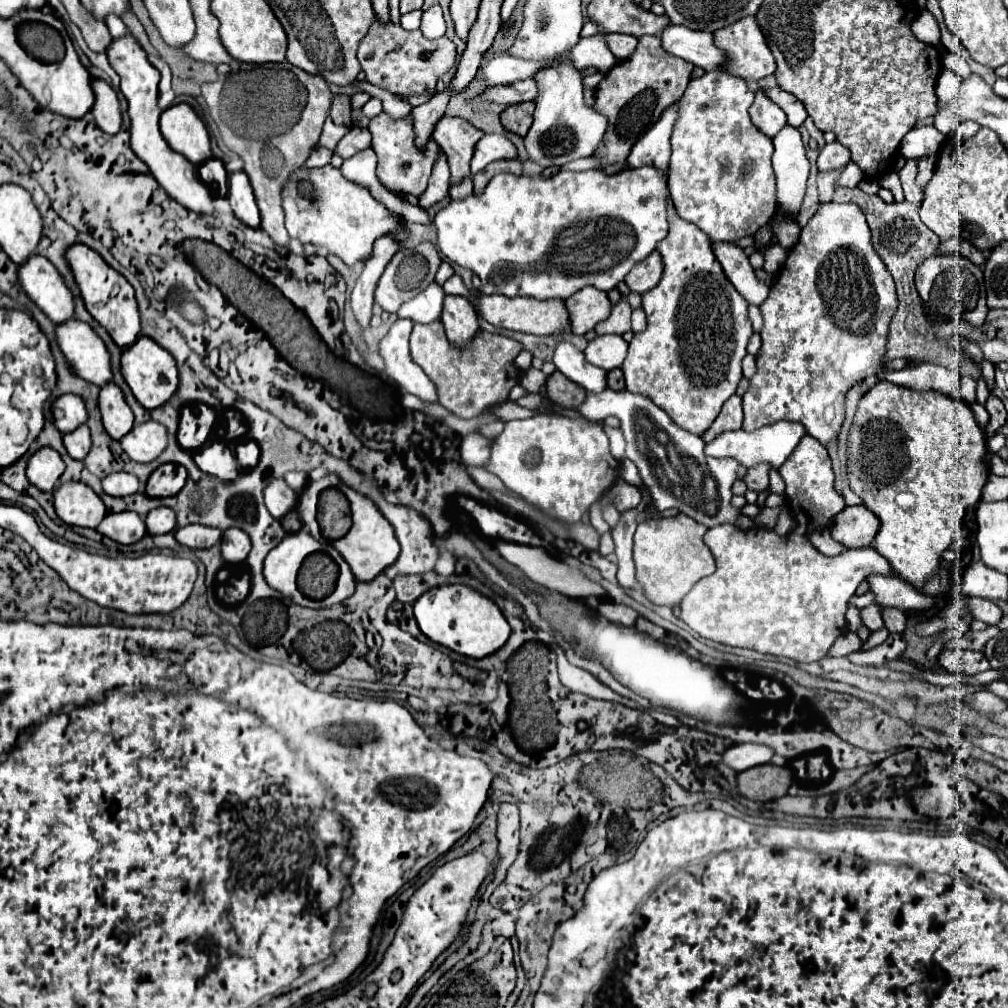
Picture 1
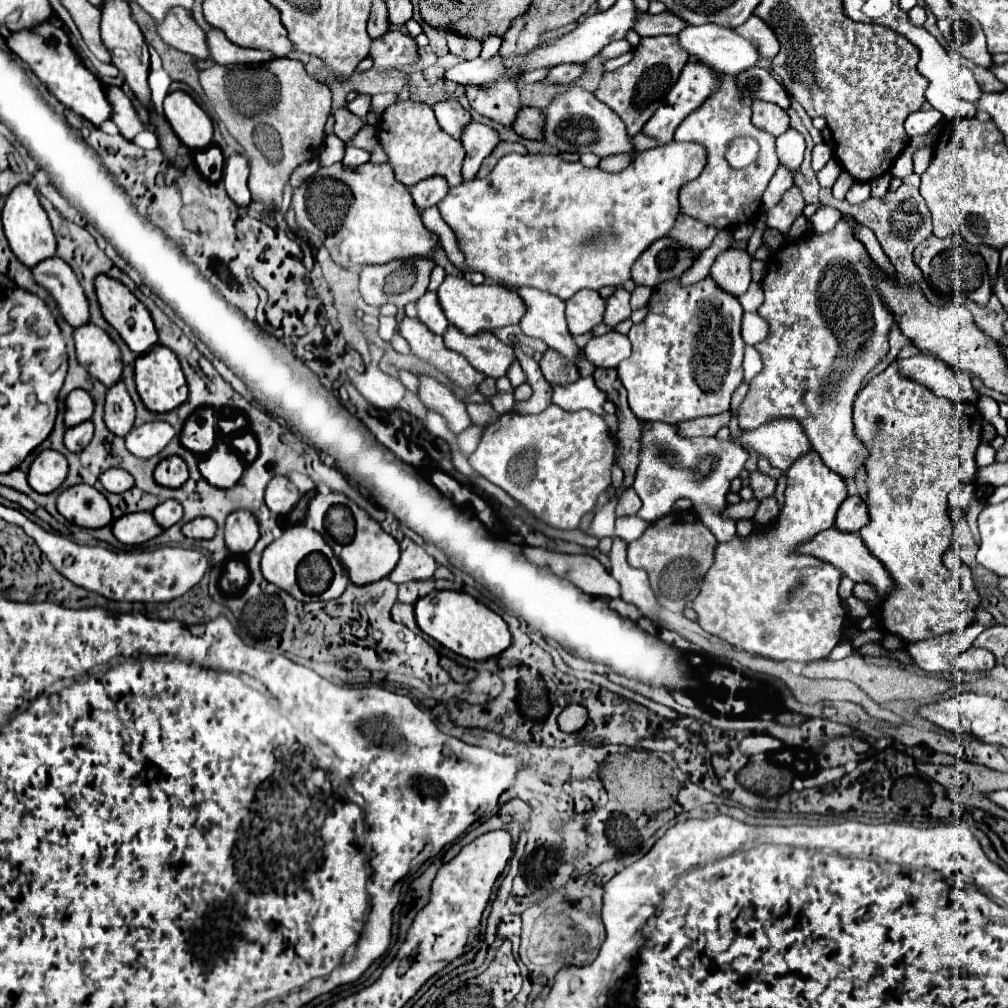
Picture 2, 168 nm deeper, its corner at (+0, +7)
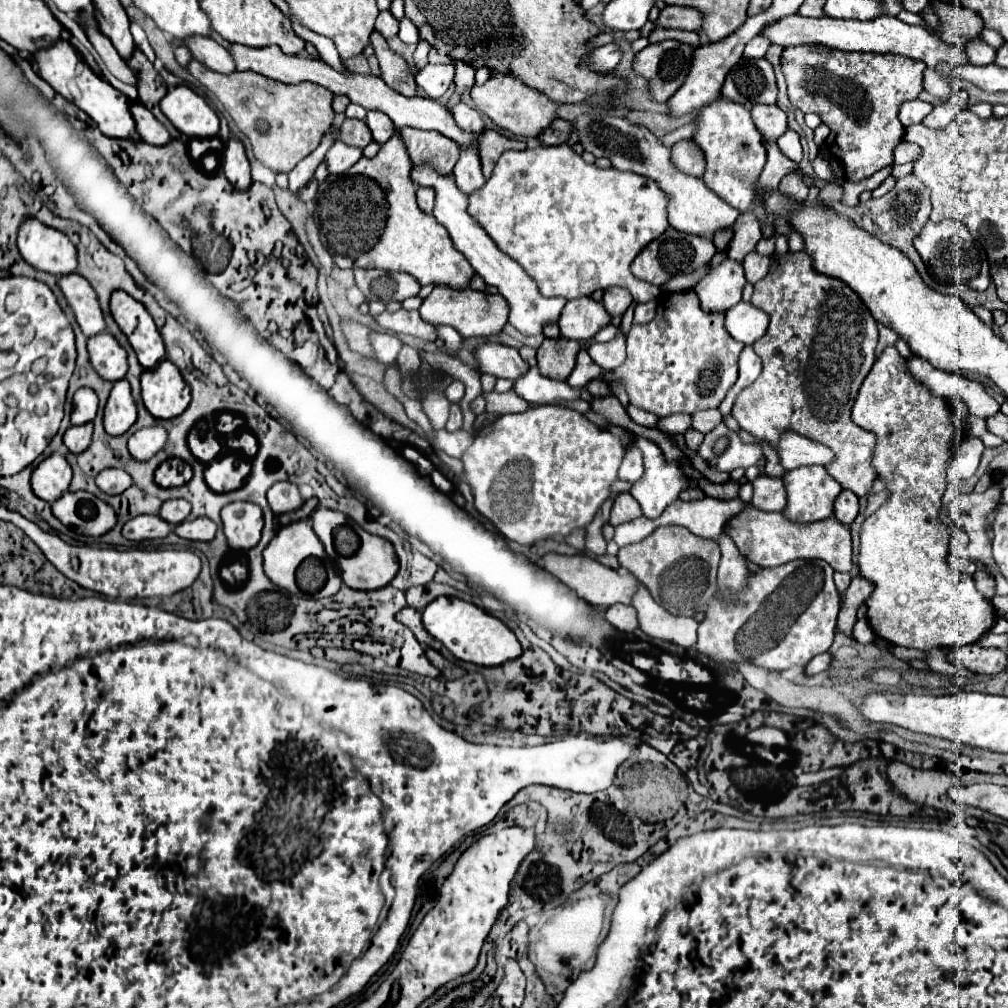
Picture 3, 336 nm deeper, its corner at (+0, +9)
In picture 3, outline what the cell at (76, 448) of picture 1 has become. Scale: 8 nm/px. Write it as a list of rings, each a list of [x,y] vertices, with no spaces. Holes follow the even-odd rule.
[[[85,423],[85,425],[79,425],[79,427],[69,427],[63,435],[63,443],[67,445],[67,449],[71,453],[81,453],[89,447],[91,443],[91,435],[93,435],[93,425],[91,423]]]

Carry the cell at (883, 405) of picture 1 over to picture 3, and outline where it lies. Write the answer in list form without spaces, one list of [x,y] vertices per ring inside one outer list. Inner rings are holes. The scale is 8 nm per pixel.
[[[887,347],[881,357],[877,357],[873,369],[865,377],[855,405],[851,409],[853,421],[877,435],[873,469],[877,477],[885,483],[889,497],[887,503],[873,515],[863,521],[861,527],[861,547],[859,547],[859,569],[861,575],[875,583],[873,595],[867,599],[867,617],[871,629],[877,637],[901,645],[925,651],[935,645],[963,647],[975,643],[983,633],[991,629],[995,623],[993,605],[975,589],[973,577],[957,573],[947,563],[947,547],[949,547],[949,525],[941,523],[939,509],[941,497],[945,491],[945,469],[943,461],[951,461],[957,429],[963,431],[963,419],[959,419],[951,405],[931,395],[921,383],[917,383],[907,371],[907,361],[897,353],[895,347]]]

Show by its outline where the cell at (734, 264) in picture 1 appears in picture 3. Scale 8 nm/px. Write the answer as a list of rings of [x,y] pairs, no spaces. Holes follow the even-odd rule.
[[[725,259],[695,285],[695,293],[699,295],[705,311],[727,311],[741,301],[745,283],[743,265],[739,261]]]

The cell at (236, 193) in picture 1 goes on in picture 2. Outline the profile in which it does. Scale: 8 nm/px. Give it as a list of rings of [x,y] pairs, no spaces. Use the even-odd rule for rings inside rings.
[[[237,153],[229,155],[223,169],[223,181],[229,197],[241,207],[247,207],[251,203],[247,179],[249,179],[249,161]]]

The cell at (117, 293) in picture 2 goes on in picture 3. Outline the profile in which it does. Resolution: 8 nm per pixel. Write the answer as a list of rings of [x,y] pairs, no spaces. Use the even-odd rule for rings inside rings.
[[[113,291],[109,307],[113,319],[135,349],[139,363],[145,369],[153,369],[159,361],[163,361],[165,345],[149,311],[125,291]]]

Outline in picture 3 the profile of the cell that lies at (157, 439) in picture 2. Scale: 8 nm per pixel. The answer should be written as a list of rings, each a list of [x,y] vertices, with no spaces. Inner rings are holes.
[[[161,425],[145,427],[145,429],[135,431],[129,437],[129,453],[137,461],[147,461],[163,449],[165,441],[167,441],[167,429],[165,427],[161,427]]]

